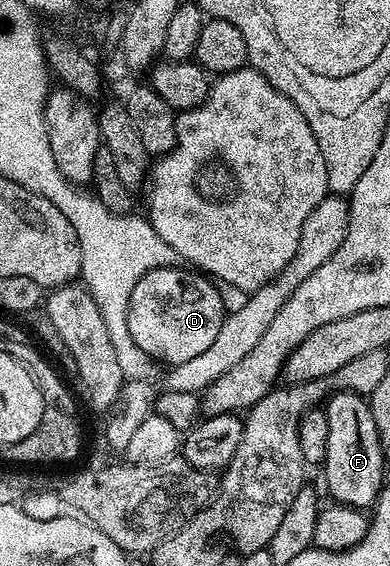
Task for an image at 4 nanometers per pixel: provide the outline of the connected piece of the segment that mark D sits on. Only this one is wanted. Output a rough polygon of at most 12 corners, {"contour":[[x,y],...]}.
{"contour":[[187,267],[133,287],[129,335],[167,367],[217,339],[225,297]]}

